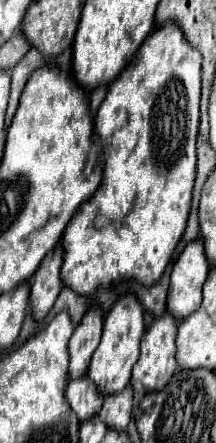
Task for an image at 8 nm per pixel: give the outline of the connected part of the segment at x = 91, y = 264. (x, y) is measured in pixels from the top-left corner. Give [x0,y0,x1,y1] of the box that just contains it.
[61,21,199,295]

